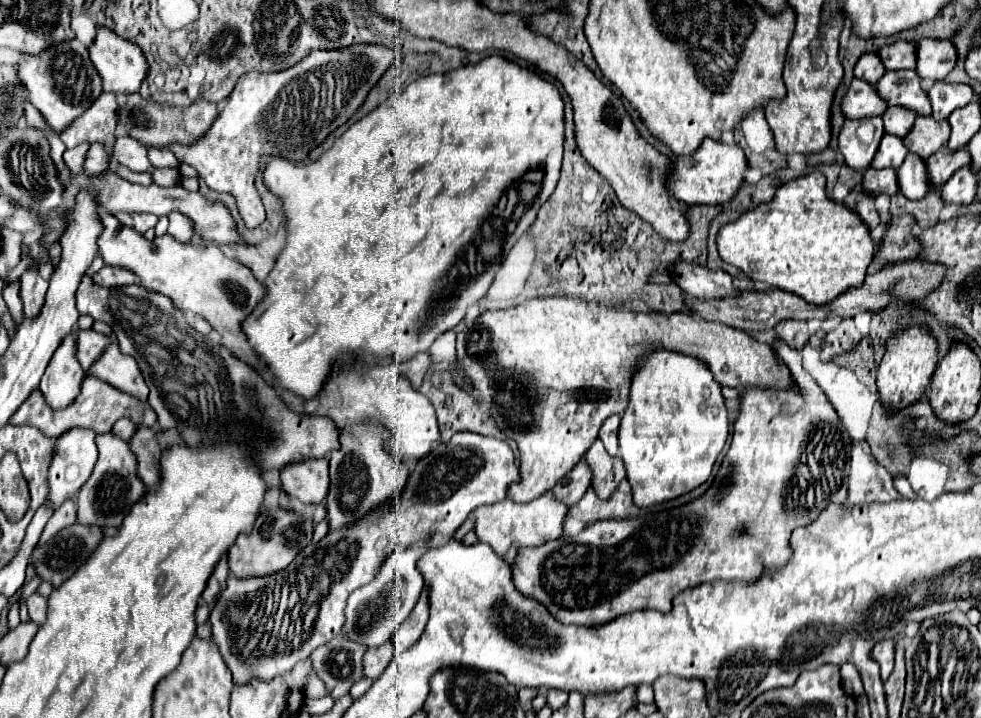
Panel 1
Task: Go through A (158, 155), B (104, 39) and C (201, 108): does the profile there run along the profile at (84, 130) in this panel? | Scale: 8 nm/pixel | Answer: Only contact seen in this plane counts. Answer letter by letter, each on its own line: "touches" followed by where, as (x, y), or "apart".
A: apart
B: touches (112, 92)
C: touches (118, 115)

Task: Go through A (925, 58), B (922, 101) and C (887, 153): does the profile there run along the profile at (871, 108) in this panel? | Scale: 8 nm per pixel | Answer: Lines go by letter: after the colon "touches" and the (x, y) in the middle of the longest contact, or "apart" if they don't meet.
A: apart
B: touches (881, 95)
C: apart

